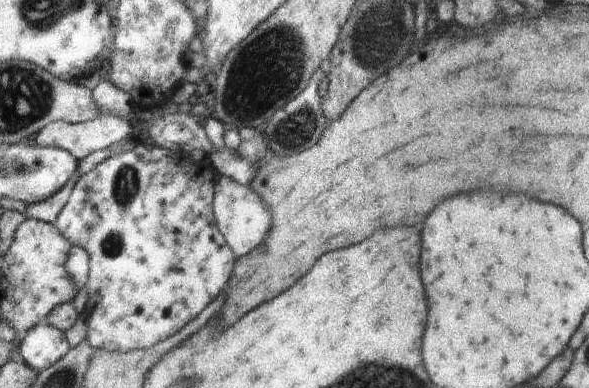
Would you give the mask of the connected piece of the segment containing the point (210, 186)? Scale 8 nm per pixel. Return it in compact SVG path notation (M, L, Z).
M141 142L125 153L115 155L85 173L73 187L67 204L61 209L54 222L60 235L71 245L81 247L89 255L89 270L87 279L87 304L84 309L84 320L87 324L87 338L83 343L91 348L102 348L113 353L129 353L143 351L152 345L173 336L187 323L194 320L211 302L213 302L223 287L229 281L229 275L234 267L235 255L227 246L223 235L217 230L212 211L214 184L220 176L212 165L209 157L202 161L193 161L190 153L169 150L160 146L147 146Z

